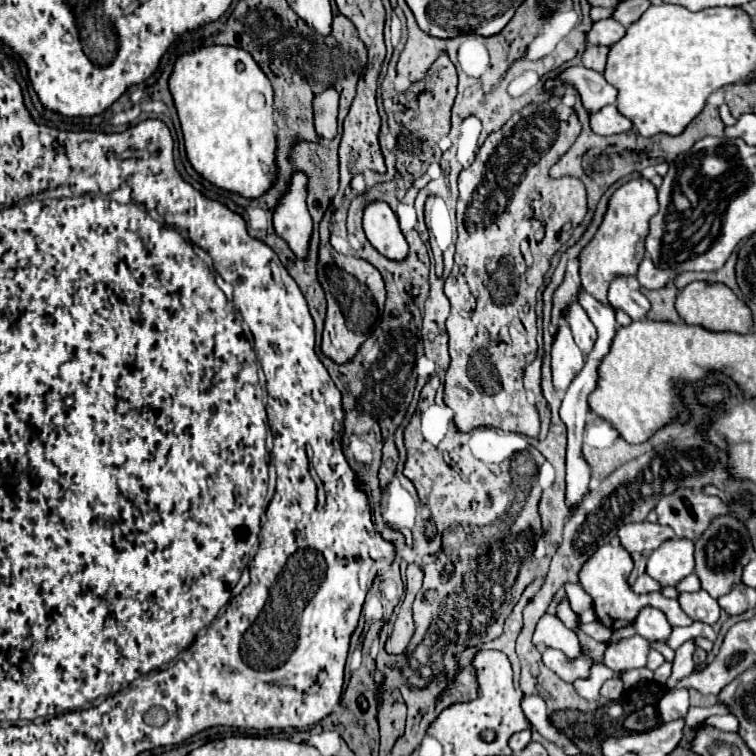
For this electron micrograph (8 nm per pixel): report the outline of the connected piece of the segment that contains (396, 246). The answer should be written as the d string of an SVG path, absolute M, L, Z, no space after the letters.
M376 201L364 209L364 231L368 241L384 257L392 261L402 261L408 255L408 241L400 231L398 217L390 205Z

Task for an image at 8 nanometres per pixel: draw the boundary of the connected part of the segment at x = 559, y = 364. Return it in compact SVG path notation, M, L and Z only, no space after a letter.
M564 323L558 327L558 335L552 345L552 377L556 391L564 393L572 379L582 371L584 355L572 339L570 327Z

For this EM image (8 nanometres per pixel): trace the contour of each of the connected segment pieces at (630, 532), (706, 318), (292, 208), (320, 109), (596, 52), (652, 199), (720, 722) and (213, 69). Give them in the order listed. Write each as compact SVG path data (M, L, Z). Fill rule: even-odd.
M628 523L620 529L618 533L622 547L628 553L652 553L654 549L658 549L664 541L668 539L676 539L676 533L672 531L672 527L668 525L660 525L660 523Z
M694 281L686 285L676 299L676 311L680 319L688 325L700 325L708 331L732 331L746 335L752 329L752 311L748 305L738 299L724 283L704 283Z
M296 173L292 177L286 197L274 211L274 229L288 243L298 259L308 257L308 245L312 237L312 219L306 209L306 175Z
M326 89L314 99L314 125L322 139L334 139L338 133L338 93Z
M588 45L584 55L582 55L582 65L588 69L594 69L598 73L602 73L606 69L606 59L608 59L608 51L610 47L594 47Z
M632 179L626 185L622 185L610 199L608 203L608 211L604 215L604 221L598 229L598 233L594 235L594 239L582 249L580 253L580 279L582 279L582 289L586 293L590 293L594 299L598 299L602 305L610 307L608 303L608 287L616 277L636 277L638 273L638 265L644 259L644 241L648 237L648 221L650 217L658 211L658 199L656 199L656 187L646 181L646 179Z
M714 715L714 717L710 717L710 719L706 719L706 723L708 725L714 725L714 727L718 727L720 731L730 731L730 733L736 733L738 731L738 719L734 717L734 715Z
M212 45L178 57L170 75L170 93L174 97L178 119L184 133L184 145L190 165L214 187L238 193L246 199L262 197L276 181L276 135L274 135L274 91L268 77L244 49Z

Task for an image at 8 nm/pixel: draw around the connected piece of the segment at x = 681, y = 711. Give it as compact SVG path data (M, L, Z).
M670 689L658 703L658 713L662 721L676 721L680 717L686 717L688 709L690 703L686 689Z

